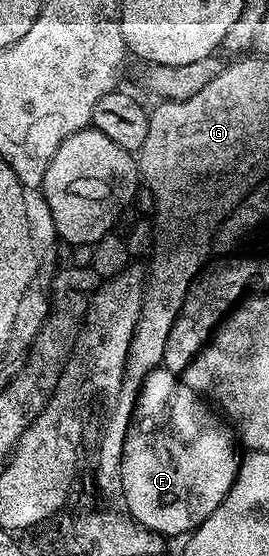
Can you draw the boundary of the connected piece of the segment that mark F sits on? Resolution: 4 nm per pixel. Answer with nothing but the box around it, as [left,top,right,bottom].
[120,369,239,537]

